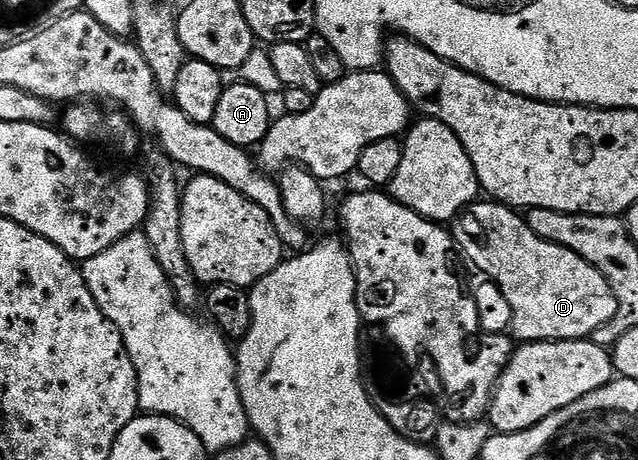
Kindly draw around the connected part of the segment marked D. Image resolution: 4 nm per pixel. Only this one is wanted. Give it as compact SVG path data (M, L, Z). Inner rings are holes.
M473 202L451 221L450 231L452 238L456 242L456 247L461 253L468 255L468 260L481 272L484 276L489 276L494 283L500 287L500 292L504 295L504 300L508 303L508 308L512 311L512 329L511 335L520 342L539 342L541 340L582 340L591 338L595 332L602 326L606 326L606 322L610 322L610 318L614 318L616 313L616 299L614 298L614 290L610 290L610 282L606 282L606 278L602 278L602 274L598 270L594 270L594 266L590 266L590 262L586 262L586 258L582 258L578 254L574 254L574 250L563 248L561 244L554 242L546 242L542 238L538 238L538 234L534 234L534 230L530 230L527 219L519 211L507 208L505 204L495 202L487 202L488 204L480 204L481 202Z

